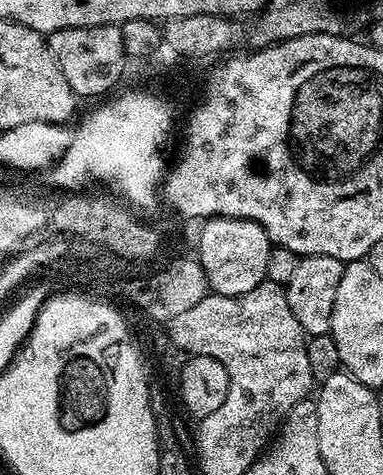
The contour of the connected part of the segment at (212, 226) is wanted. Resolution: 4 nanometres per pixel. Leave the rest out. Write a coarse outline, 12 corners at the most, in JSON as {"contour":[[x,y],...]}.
{"contour":[[208,220],[197,247],[208,289],[249,294],[272,247],[257,222]]}

